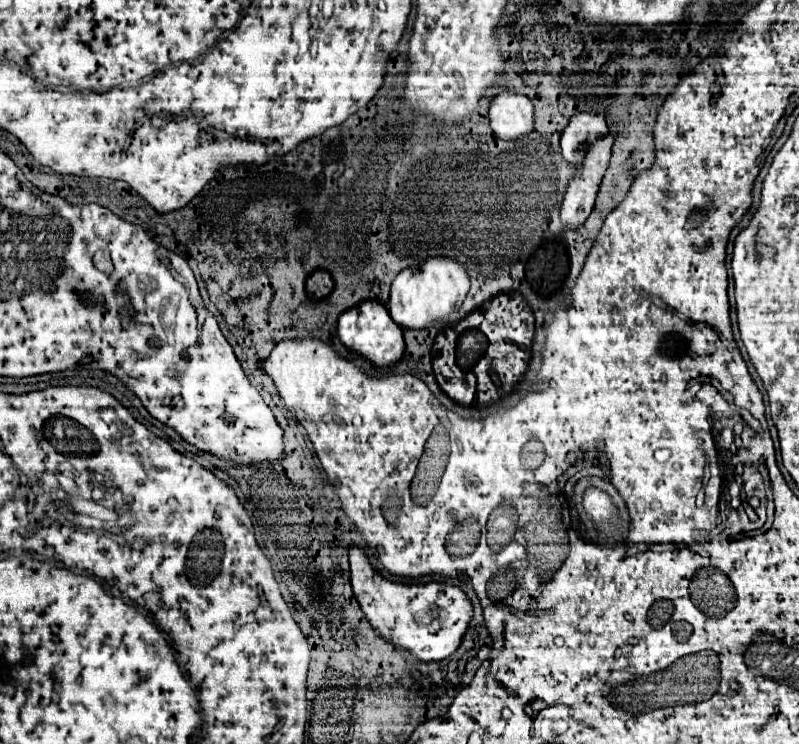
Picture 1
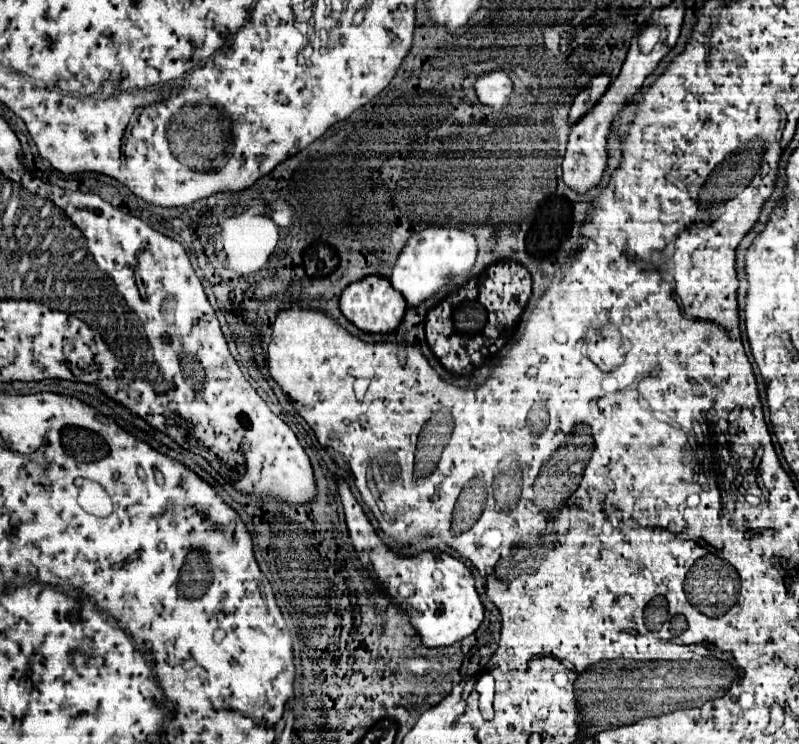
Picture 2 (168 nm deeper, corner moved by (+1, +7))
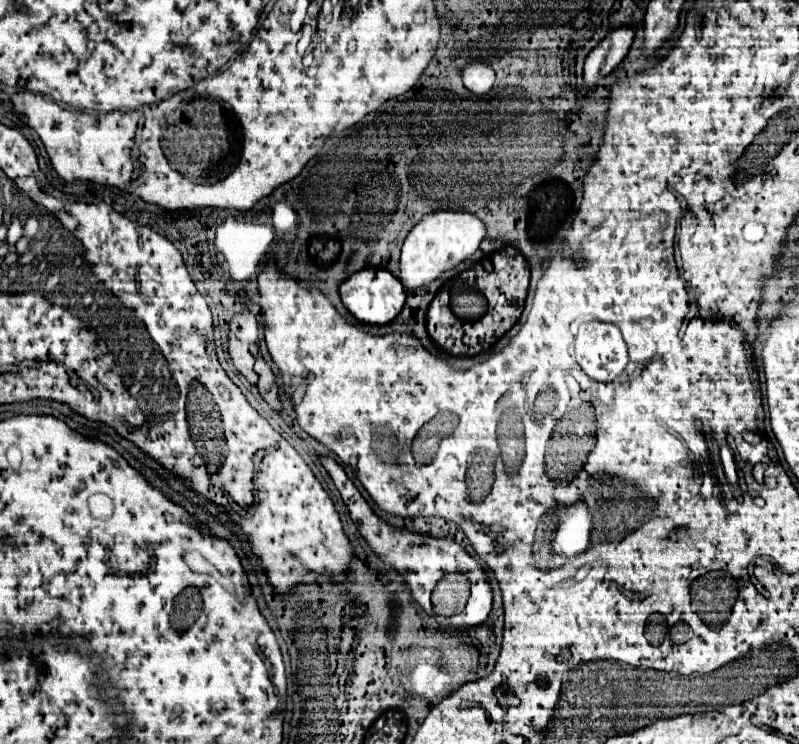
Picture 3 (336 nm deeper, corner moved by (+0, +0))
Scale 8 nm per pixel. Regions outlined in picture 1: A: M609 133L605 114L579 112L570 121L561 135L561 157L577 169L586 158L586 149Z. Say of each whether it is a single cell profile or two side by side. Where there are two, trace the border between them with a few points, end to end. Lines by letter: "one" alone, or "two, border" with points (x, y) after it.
A: one

